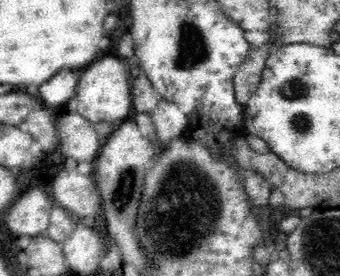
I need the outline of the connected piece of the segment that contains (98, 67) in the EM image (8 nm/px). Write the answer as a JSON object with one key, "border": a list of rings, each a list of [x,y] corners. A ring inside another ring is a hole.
{"border":[[[108,55],[108,57],[98,57],[98,61],[94,61],[78,79],[78,89],[76,89],[76,99],[78,99],[78,113],[92,125],[100,123],[100,121],[108,121],[114,123],[114,127],[118,129],[130,115],[132,111],[132,77],[128,67]]]}

